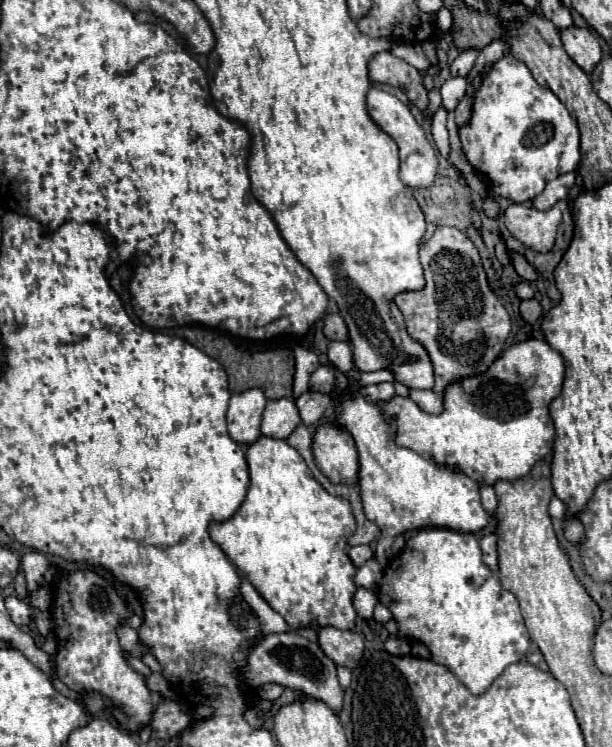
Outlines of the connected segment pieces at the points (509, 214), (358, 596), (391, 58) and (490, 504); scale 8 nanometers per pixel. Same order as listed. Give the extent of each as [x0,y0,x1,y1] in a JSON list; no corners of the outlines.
[[504,200,567,252],[354,588,378,620],[368,52,428,110],[480,486,496,510]]

